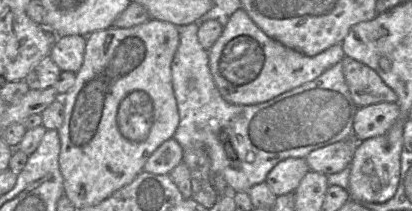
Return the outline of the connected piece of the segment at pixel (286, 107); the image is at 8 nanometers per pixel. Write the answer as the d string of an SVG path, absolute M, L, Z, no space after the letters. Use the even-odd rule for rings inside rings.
M193 23L185 26L178 27L179 32L179 45L177 51L174 55L172 64L171 64L171 74L172 74L172 84L173 90L175 94L175 98L177 101L178 112L179 112L179 125L178 128L173 136L174 139L180 144L180 146L185 150L191 147L194 147L194 144L204 144L207 153L211 160L211 171L210 171L210 178L215 179L215 174L221 174L229 187L229 192L237 193L240 191L248 191L251 187L256 184L263 183L266 181L266 177L268 173L281 161L287 158L305 158L310 152L313 150L334 144L336 142L342 141L344 139L354 138L353 137L353 122L355 114L358 110L358 106L354 103L347 83L345 81L345 77L343 74L343 67L342 63L339 62L332 66L331 68L327 69L323 72L319 77L314 79L313 81L307 82L297 88L294 88L288 92L285 92L278 97L271 99L267 102L254 104L254 105L234 105L227 102L220 94L213 76L210 72L209 68L209 51L204 49L199 42L198 39L198 31L199 31L199 24ZM230 142L231 146L236 152L236 158L231 159L226 152L225 143Z

